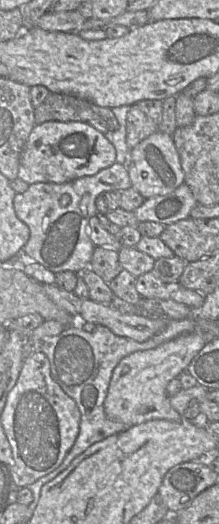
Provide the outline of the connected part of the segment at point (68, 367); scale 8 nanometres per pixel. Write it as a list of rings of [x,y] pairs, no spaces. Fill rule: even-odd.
[[[192,318],[182,320],[167,319],[166,321],[167,325],[163,330],[144,342],[115,335],[103,325],[96,325],[92,332],[87,332],[83,330],[83,324],[79,323],[67,326],[59,335],[41,339],[40,351],[49,359],[52,378],[75,401],[80,411],[80,428],[77,439],[62,464],[28,486],[33,495],[33,502],[38,502],[43,485],[51,481],[63,470],[68,469],[75,457],[82,454],[94,443],[129,428],[125,423],[107,417],[104,411],[104,401],[113,370],[124,357],[136,351],[156,348],[182,333],[194,332],[195,327],[198,329],[198,325]]]

